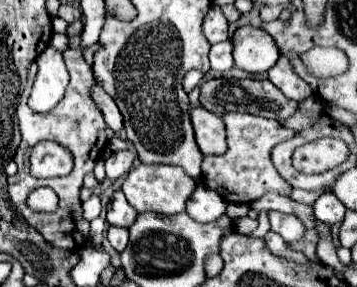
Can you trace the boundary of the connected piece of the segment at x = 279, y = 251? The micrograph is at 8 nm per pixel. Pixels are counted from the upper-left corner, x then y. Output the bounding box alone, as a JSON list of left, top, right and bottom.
[265,231,287,255]

